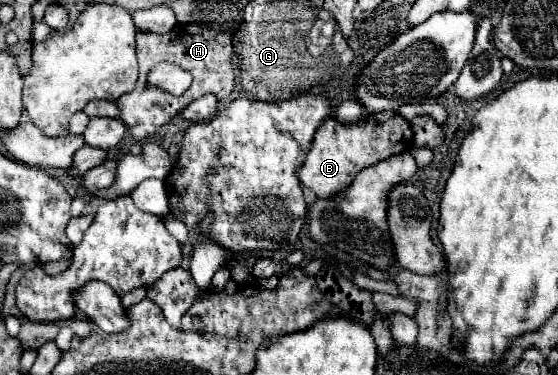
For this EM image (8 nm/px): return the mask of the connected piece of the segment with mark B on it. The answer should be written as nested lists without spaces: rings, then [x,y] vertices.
[[[377,112],[365,120],[365,126],[341,126],[333,118],[325,120],[311,142],[311,150],[305,158],[305,164],[299,170],[299,180],[303,186],[311,188],[317,198],[333,198],[339,192],[347,190],[355,176],[385,158],[407,152],[413,148],[413,130],[405,118],[397,112]]]

